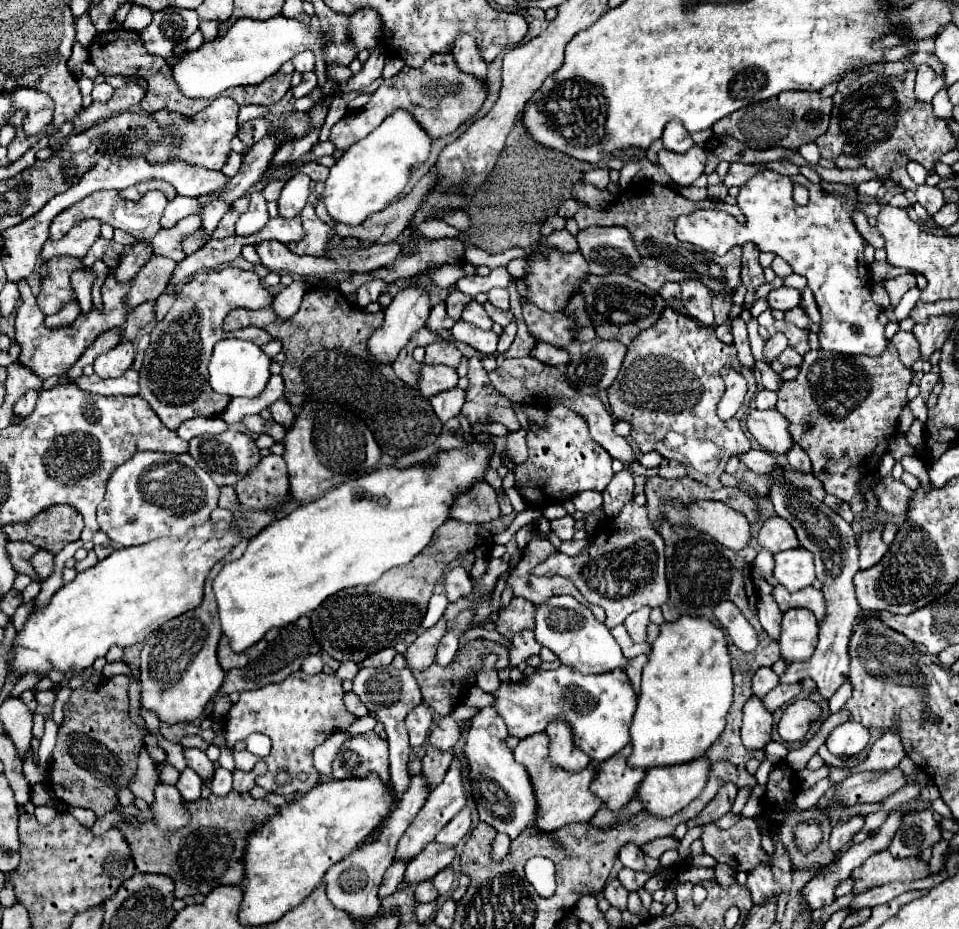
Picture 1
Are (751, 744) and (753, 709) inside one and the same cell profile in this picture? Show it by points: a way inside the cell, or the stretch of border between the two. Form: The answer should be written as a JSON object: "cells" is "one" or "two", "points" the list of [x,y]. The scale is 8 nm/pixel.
{"cells":"one","points":[[754,727]]}

